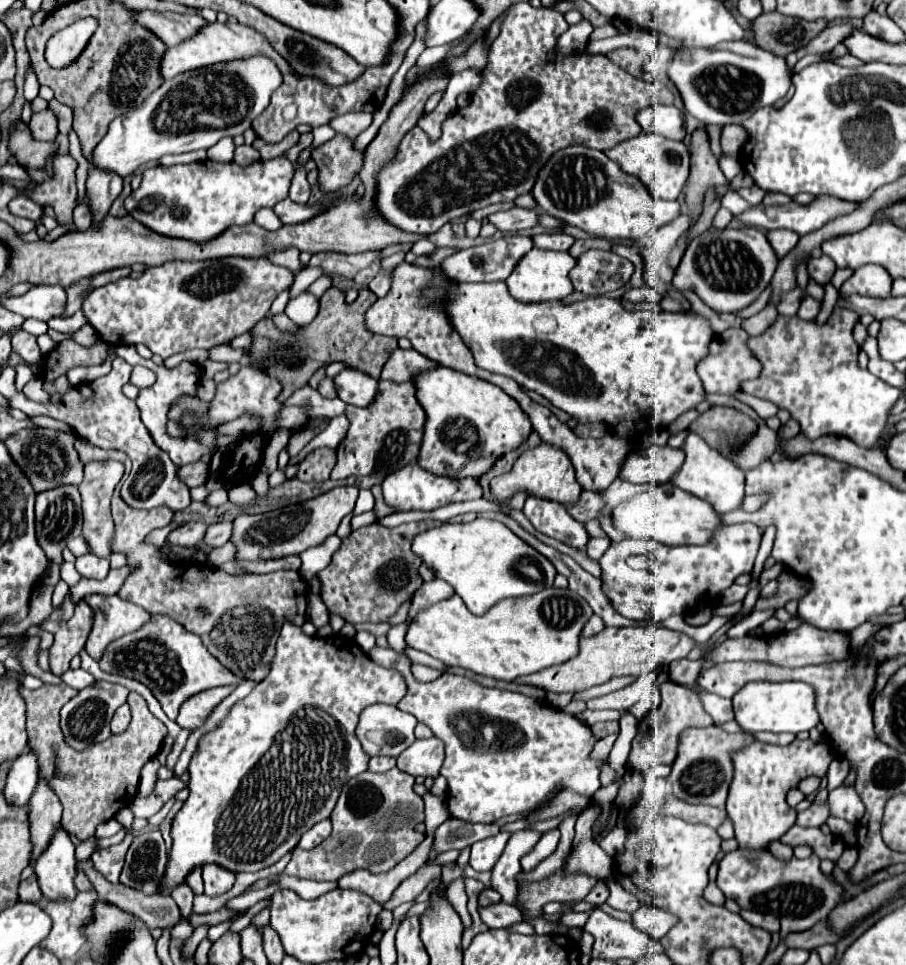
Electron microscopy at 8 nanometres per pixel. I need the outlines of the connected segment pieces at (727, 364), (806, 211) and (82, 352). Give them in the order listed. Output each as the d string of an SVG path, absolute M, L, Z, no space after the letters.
M726 329L724 333L714 335L706 359L702 359L698 363L698 375L700 375L702 383L704 383L706 393L730 396L734 391L740 390L740 381L742 379L758 377L762 366L758 359L754 359L754 353L748 351L746 339L748 339L748 333L744 329Z
M818 195L808 205L788 203L788 205L756 205L750 207L746 213L738 215L742 223L756 225L762 229L790 229L794 233L808 235L820 227L824 227L830 219L836 219L838 215L848 215L854 207L860 203L846 203L842 199L834 199L832 195Z
M66 339L48 355L44 379L54 381L76 365L102 365L108 357L108 349L110 347L102 341L96 341L92 347L82 347L76 341Z

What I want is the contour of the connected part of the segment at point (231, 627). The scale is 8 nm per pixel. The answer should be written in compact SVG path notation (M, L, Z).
M79 437L76 439L74 446L84 463L92 460L114 459L121 460L125 468L122 480L114 489L111 499L111 514L114 517L114 525L116 525L114 539L112 539L112 553L124 553L126 559L128 559L128 565L132 567L132 571L126 577L124 585L120 587L118 595L124 597L124 599L130 599L132 603L144 607L150 613L168 615L174 621L178 621L186 631L200 635L206 649L224 667L228 667L234 675L238 675L242 679L262 681L270 671L270 665L272 665L272 659L274 659L274 645L276 645L276 639L278 639L278 631L282 629L282 623L290 621L290 623L301 626L306 621L308 601L306 601L306 581L302 579L302 575L298 571L274 571L274 573L268 573L268 575L242 575L242 577L236 577L236 575L218 571L218 569L214 569L210 565L202 565L202 563L194 563L194 561L188 561L188 563L164 561L162 555L158 555L160 547L158 545L146 545L144 537L150 531L158 529L158 527L170 525L172 519L174 519L174 511L170 511L168 507L156 507L156 509L150 509L150 511L140 511L140 509L134 509L134 507L124 503L120 490L132 468L132 463L126 453L94 447Z

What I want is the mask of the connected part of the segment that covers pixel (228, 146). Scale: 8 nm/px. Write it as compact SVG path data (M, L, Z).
M230 137L220 139L214 147L208 149L210 161L232 161L232 155L234 155L234 143Z

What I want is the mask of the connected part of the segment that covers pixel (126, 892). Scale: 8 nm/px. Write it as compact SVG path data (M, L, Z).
M90 859L86 862L77 862L76 868L82 869L90 879L100 901L116 905L126 913L134 913L138 919L146 923L148 929L158 927L164 931L174 927L182 919L180 909L170 895L142 895L130 887L116 888L108 883L102 874L94 870Z

